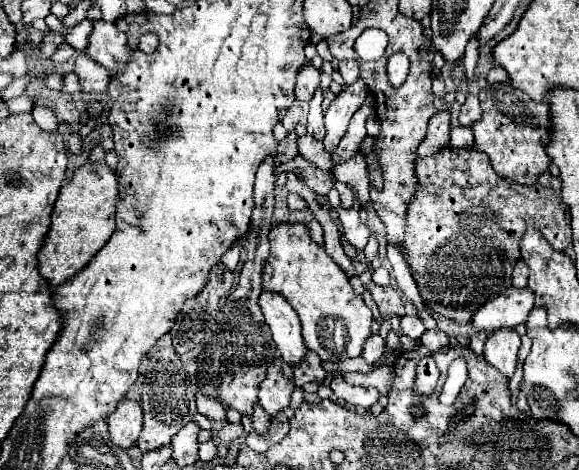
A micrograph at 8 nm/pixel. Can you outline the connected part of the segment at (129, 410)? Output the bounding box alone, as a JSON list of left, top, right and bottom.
[108,399,142,449]

